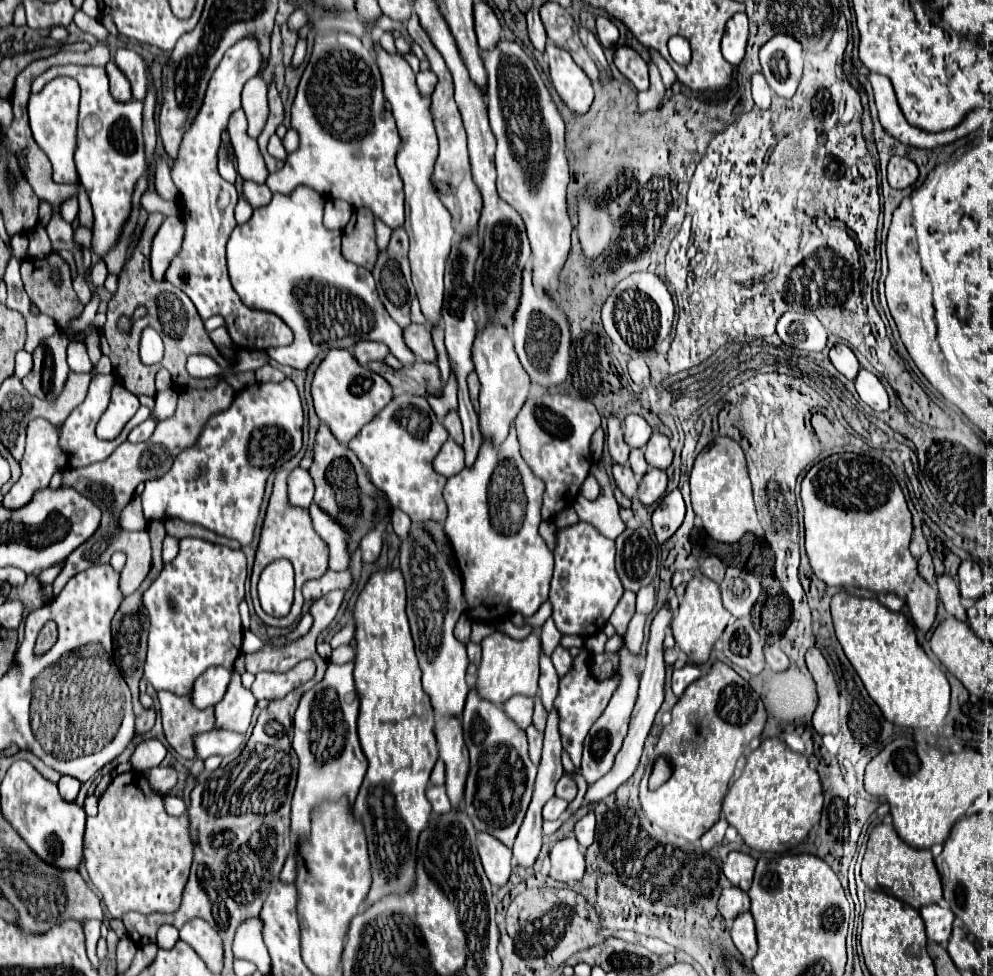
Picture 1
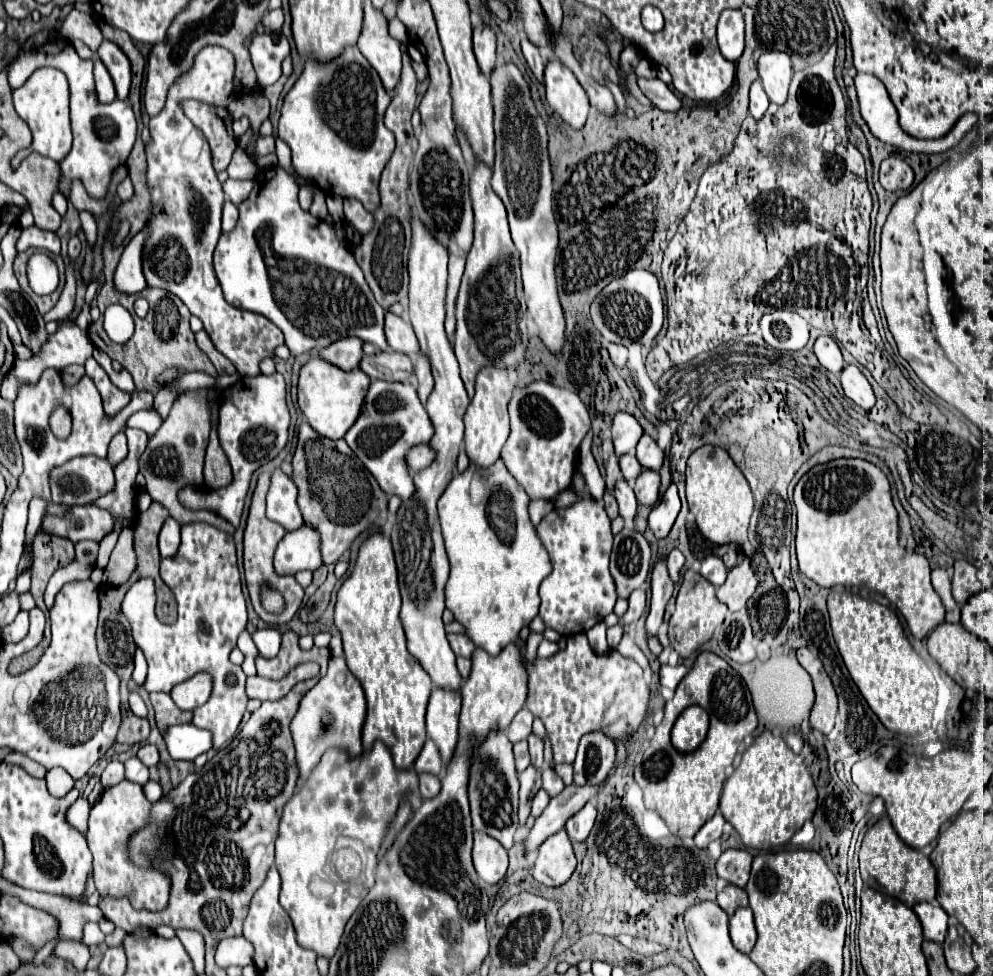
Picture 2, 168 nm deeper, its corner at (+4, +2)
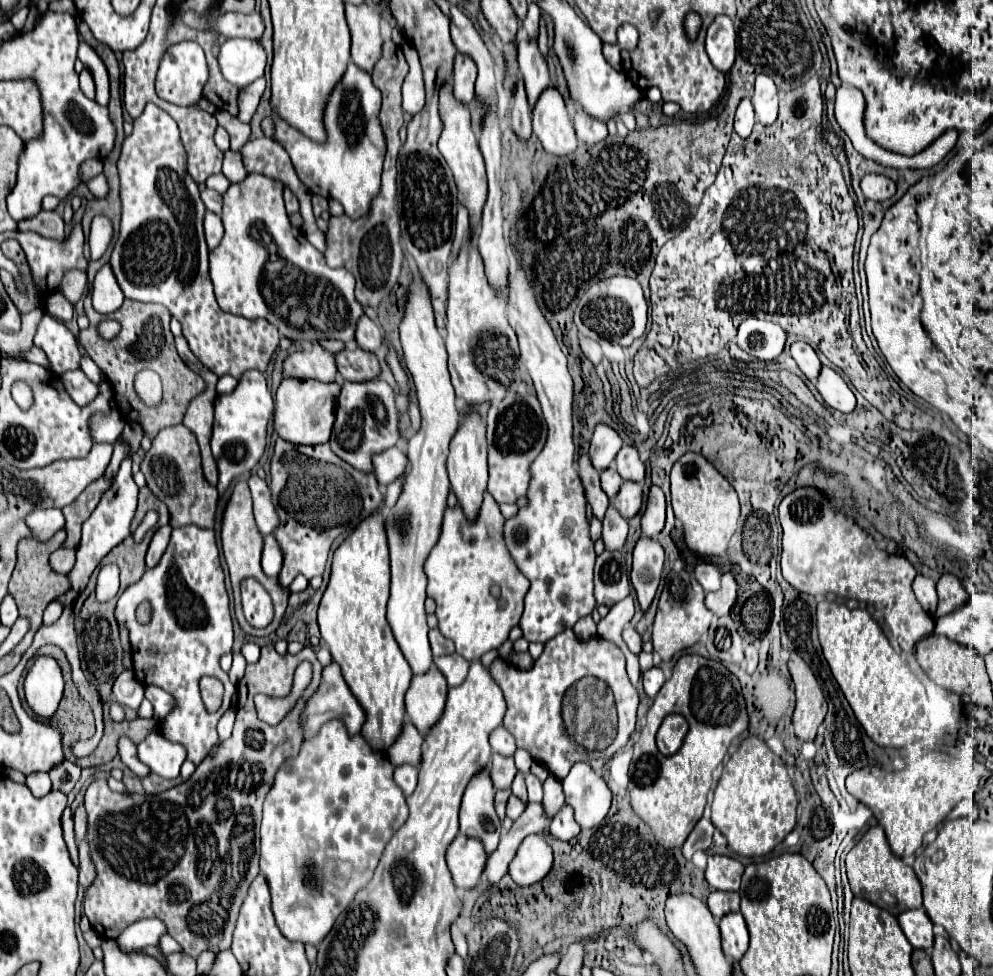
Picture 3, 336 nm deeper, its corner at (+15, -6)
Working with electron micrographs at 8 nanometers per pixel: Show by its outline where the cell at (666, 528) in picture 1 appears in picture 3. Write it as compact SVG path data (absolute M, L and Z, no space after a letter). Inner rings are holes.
M659 486L649 488L645 512L641 514L641 528L647 538L657 538L665 524L665 494Z

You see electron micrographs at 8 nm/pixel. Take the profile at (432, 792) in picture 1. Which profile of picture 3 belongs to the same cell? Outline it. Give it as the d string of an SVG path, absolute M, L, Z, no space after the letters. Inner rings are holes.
M401 764L395 768L395 782L403 790L405 796L409 796L417 786L417 768L411 764Z

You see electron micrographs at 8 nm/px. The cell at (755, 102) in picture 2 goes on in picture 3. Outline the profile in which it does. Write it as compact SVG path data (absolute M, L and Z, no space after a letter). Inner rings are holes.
M743 98L739 108L737 108L737 114L735 114L735 132L741 136L741 138L749 138L751 130L753 130L753 124L755 124L755 112L753 112L753 104L749 98Z

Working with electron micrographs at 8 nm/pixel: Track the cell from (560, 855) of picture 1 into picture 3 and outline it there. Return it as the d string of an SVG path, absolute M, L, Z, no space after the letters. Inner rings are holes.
M539 834L527 836L509 864L509 876L519 886L541 882L553 866L553 850Z

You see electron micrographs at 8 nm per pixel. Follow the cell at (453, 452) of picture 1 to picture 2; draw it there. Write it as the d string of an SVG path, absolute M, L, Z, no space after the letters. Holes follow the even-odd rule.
M420 444L420 446L414 446L412 452L406 454L406 462L412 472L420 472L432 464L432 456L436 454L428 448L428 444Z

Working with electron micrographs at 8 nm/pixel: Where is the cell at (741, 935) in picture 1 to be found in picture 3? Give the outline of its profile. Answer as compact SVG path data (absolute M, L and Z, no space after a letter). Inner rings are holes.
M731 912L729 916L723 916L719 930L721 930L721 944L723 944L725 956L733 960L741 960L741 956L747 952L747 946L749 946L749 932L745 926L743 914Z

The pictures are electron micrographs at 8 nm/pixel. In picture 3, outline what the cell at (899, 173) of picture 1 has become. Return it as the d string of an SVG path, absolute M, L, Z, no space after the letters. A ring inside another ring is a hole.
M867 174L861 180L861 190L863 190L865 198L875 200L875 202L883 202L895 194L895 182L883 174Z

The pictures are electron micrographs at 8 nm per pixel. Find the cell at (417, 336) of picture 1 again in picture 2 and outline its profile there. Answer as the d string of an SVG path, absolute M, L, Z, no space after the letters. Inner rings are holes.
M386 312L386 326L384 326L388 346L396 352L404 354L418 354L420 346L416 344L416 334L412 332L412 324L402 316Z

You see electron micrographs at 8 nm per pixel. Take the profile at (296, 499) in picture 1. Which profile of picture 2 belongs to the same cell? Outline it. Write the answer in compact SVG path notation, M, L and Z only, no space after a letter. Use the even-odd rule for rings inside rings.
M276 470L272 474L272 484L268 490L268 510L266 516L278 524L282 524L286 530L298 530L302 526L302 514L296 504L298 488L290 476L286 476L282 470Z

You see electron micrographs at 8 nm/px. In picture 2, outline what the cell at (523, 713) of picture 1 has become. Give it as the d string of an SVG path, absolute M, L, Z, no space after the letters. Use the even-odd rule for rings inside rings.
M522 708L510 722L510 726L506 728L506 736L510 742L520 742L526 740L528 734L532 732L532 712L528 712L528 708Z

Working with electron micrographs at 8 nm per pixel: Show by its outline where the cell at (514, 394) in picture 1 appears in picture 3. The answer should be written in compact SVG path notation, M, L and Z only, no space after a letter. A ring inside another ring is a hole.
M467 414L461 418L461 424L451 440L451 452L447 458L447 474L451 480L451 490L457 496L457 502L469 522L475 522L479 516L481 500L487 488L487 448L485 448L485 422L479 414Z

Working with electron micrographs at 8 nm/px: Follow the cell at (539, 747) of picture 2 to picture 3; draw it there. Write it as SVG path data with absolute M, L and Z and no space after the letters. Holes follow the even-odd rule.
M519 772L517 776L515 776L515 780L513 780L513 786L511 786L511 792L513 792L513 796L517 796L523 804L527 804L529 800L527 800L527 790L525 790L525 782L523 782L523 774Z

